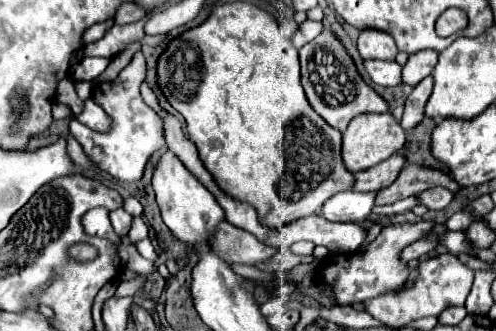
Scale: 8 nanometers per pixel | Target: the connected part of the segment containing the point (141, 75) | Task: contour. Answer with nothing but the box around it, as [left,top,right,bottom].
[69,51,167,183]

